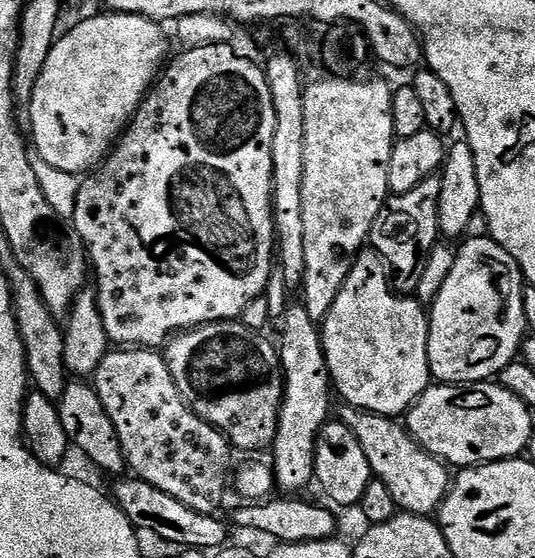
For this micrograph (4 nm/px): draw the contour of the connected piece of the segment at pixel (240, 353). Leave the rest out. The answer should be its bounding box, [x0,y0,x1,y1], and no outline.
[166,320,284,451]

